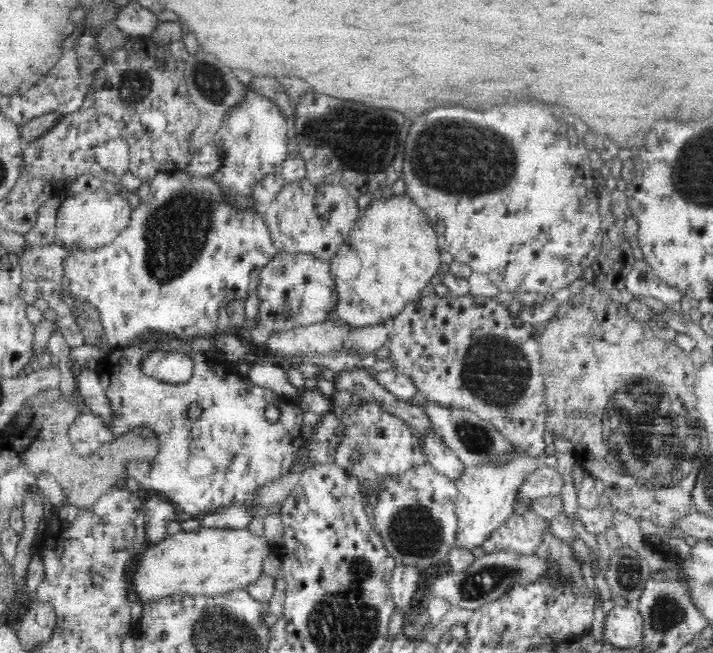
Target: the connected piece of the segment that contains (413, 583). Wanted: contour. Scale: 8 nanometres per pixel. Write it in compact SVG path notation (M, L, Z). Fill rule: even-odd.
M397 563L387 579L390 599L396 608L406 608L418 590L421 570L417 566Z

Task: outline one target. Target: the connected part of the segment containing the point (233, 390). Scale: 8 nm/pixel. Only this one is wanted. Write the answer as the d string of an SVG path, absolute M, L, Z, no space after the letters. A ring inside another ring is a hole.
M179 339L179 340L174 340L174 344L172 344L172 340L168 340L168 342L161 342L158 344L158 342L154 341L154 340L146 340L146 341L142 341L142 342L138 342L136 344L132 344L128 347L121 347L121 348L116 348L112 350L112 354L107 356L106 358L102 359L99 363L98 366L96 368L96 371L98 373L98 376L100 376L100 382L102 385L102 388L104 389L104 392L106 394L106 397L108 397L108 405L110 405L110 409L112 409L112 420L110 420L110 422L105 422L105 420L101 417L98 416L97 414L94 414L92 411L86 409L86 408L82 408L80 411L80 415L78 417L75 418L75 421L69 426L69 436L70 436L70 442L73 445L73 450L74 452L76 452L76 454L80 454L80 456L91 456L91 454L94 452L98 452L100 446L102 445L108 445L108 443L112 442L113 440L116 440L117 438L122 437L124 434L126 434L126 432L130 432L131 430L134 430L134 428L148 428L148 430L152 430L152 432L154 432L154 434L156 434L156 438L158 439L158 444L159 446L162 446L162 448L159 448L158 450L158 454L156 456L155 459L150 460L150 461L146 461L146 460L138 460L138 464L137 467L131 467L130 471L129 471L129 480L131 481L133 486L142 486L142 490L156 490L156 492L160 492L160 494L162 494L162 496L166 496L166 498L168 498L168 500L170 500L170 502L174 502L174 505L176 506L176 508L180 508L180 510L182 510L182 512L185 512L185 514L189 517L193 517L193 518L197 518L198 516L201 516L202 514L207 514L210 512L215 512L217 509L222 508L222 507L229 507L229 506L240 506L240 505L252 505L254 504L254 502L256 502L257 498L258 498L258 494L259 494L259 489L262 489L264 485L268 484L269 482L274 482L277 478L280 478L281 476L284 476L285 474L288 474L288 471L291 470L291 467L294 466L294 463L296 463L300 450L302 449L302 446L304 446L305 444L305 439L301 436L301 432L300 429L303 426L303 413L304 410L300 407L300 405L296 404L293 401L288 401L282 398L282 396L280 396L279 394L276 394L273 390L270 390L268 388L264 388L261 386L258 386L257 384L254 384L250 379L243 379L240 378L237 374L235 373L230 373L227 370L225 370L224 368L222 368L222 364L220 362L216 362L214 361L210 355L208 353L203 353L203 352L199 352L199 351L194 351L194 349L192 349L191 347L191 341L187 341L187 340L183 340L183 339ZM174 344L176 344L176 348L178 348L178 350L180 350L180 352L187 354L191 359L192 359L192 364L193 364L193 372L192 372L192 376L190 377L190 380L188 380L188 382L182 383L182 384L166 384L166 382L158 380L157 378L154 377L150 377L146 374L143 374L143 370L141 369L141 362L143 361L143 358L146 358L152 351L158 351L158 350L166 350L169 349L169 347L167 346L174 346ZM190 404L200 404L200 408L203 408L203 410L210 410L210 412L212 412L212 409L219 409L222 414L214 414L214 416L220 416L220 418L218 418L218 420L220 420L220 422L222 422L222 420L224 420L224 422L222 422L222 424L214 424L214 428L212 428L212 436L218 436L218 438L212 438L212 440L222 440L222 442L220 442L220 444L218 444L218 448L204 448L204 462L190 462L190 458L192 458L192 454L194 454L194 452L198 452L198 450L200 450L200 448L190 448L190 444L192 444L192 440L194 440L194 438L190 438L190 428L194 428L194 430L198 430L198 420L196 420L195 422L191 422L188 418L188 410L190 410ZM268 404L276 404L276 408L278 408L278 410L280 410L280 419L278 420L278 422L276 423L270 423L268 422L268 420L266 420L266 416L264 415L264 408L266 408L266 406L268 406Z

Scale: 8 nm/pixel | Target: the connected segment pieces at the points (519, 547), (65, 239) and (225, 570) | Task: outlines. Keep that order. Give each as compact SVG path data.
M513 512L481 547L487 553L511 551L531 555L536 552L549 529L550 520L538 516L536 512Z
M102 190L85 191L75 195L65 193L65 198L56 212L57 242L68 248L102 248L114 241L128 227L131 211L129 202L121 193L108 195Z
M201 526L192 532L180 531L174 536L167 536L166 540L150 544L135 565L133 590L136 597L133 599L138 611L140 610L139 606L143 606L144 603L152 602L156 598L164 598L164 596L174 594L174 592L215 597L216 594L230 593L230 590L246 589L248 585L254 584L264 574L262 564L264 564L266 557L277 551L265 541L264 535L256 536L247 528L234 530Z

